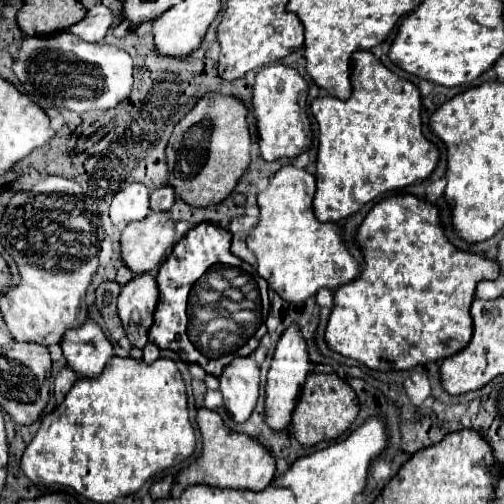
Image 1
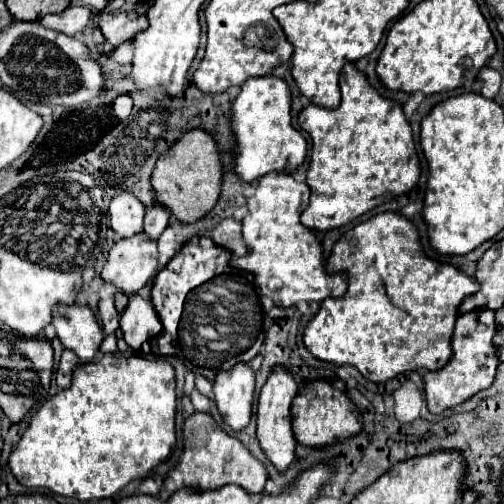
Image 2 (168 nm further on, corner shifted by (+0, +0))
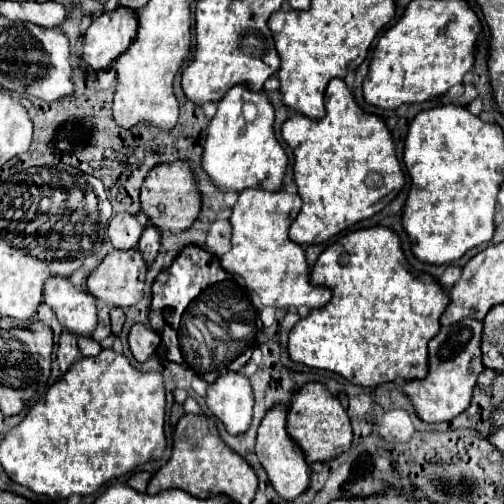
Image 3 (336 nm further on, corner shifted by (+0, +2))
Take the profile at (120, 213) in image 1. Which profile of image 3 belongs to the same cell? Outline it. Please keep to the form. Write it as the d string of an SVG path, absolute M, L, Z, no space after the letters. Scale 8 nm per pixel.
M121 212L109 220L107 238L115 250L133 250L143 234L143 226L133 214Z

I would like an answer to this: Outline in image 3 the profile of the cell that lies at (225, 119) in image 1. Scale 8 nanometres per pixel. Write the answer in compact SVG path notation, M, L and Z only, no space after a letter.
M185 162L161 164L149 172L141 186L141 212L149 218L149 224L173 234L187 230L197 220L201 212L201 196Z

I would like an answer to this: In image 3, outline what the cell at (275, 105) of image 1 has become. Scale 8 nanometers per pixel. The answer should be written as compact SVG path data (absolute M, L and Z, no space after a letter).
M235 86L223 96L223 100L219 100L217 114L213 116L205 132L205 146L201 156L201 168L207 172L219 192L243 192L247 188L259 188L269 192L281 190L281 180L287 170L287 154L275 138L273 118L273 106L269 104L267 94L263 92L251 92L243 86Z

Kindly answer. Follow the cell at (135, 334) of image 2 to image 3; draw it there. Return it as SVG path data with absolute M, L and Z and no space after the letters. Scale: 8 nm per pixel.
M135 324L129 332L129 350L133 358L141 364L155 354L159 344L161 344L161 336L143 324Z

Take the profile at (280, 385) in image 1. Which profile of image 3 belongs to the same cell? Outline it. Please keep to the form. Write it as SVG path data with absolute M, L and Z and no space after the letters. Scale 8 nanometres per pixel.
M275 406L271 408L261 426L259 426L259 432L257 432L257 458L261 462L261 466L265 468L267 476L269 476L269 482L271 486L277 490L277 494L285 500L295 500L297 496L301 496L307 488L309 488L309 474L311 474L311 468L309 464L305 462L305 456L301 452L301 448L289 438L287 430L285 430L285 424L287 424L287 412L283 406Z

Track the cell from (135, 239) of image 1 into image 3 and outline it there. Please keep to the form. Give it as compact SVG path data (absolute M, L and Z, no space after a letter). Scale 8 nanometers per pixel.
M113 250L109 252L103 262L89 274L87 278L87 290L101 302L105 302L111 308L127 308L137 304L143 298L143 284L145 284L147 266L143 256L139 256L137 250Z

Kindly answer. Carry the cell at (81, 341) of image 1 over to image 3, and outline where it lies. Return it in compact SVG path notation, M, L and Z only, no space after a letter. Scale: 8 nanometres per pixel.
M53 276L45 284L43 300L53 308L63 328L75 332L77 336L91 336L97 326L95 298L71 284L69 278Z

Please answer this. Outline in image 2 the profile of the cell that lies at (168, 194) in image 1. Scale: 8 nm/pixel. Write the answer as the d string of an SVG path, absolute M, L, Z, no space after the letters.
M153 204L151 208L147 208L147 214L145 214L145 226L143 226L143 232L157 240L161 236L161 232L165 230L165 226L169 224L169 210L167 208L161 208L159 204Z

